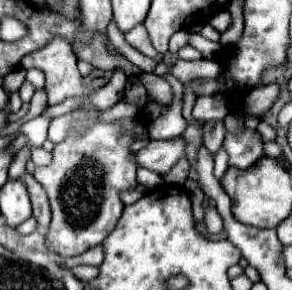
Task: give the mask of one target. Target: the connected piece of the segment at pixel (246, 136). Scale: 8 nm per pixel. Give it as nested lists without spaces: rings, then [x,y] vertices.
[[[255,130],[227,134],[223,148],[229,154],[229,164],[235,168],[249,168],[263,156],[263,140]]]

